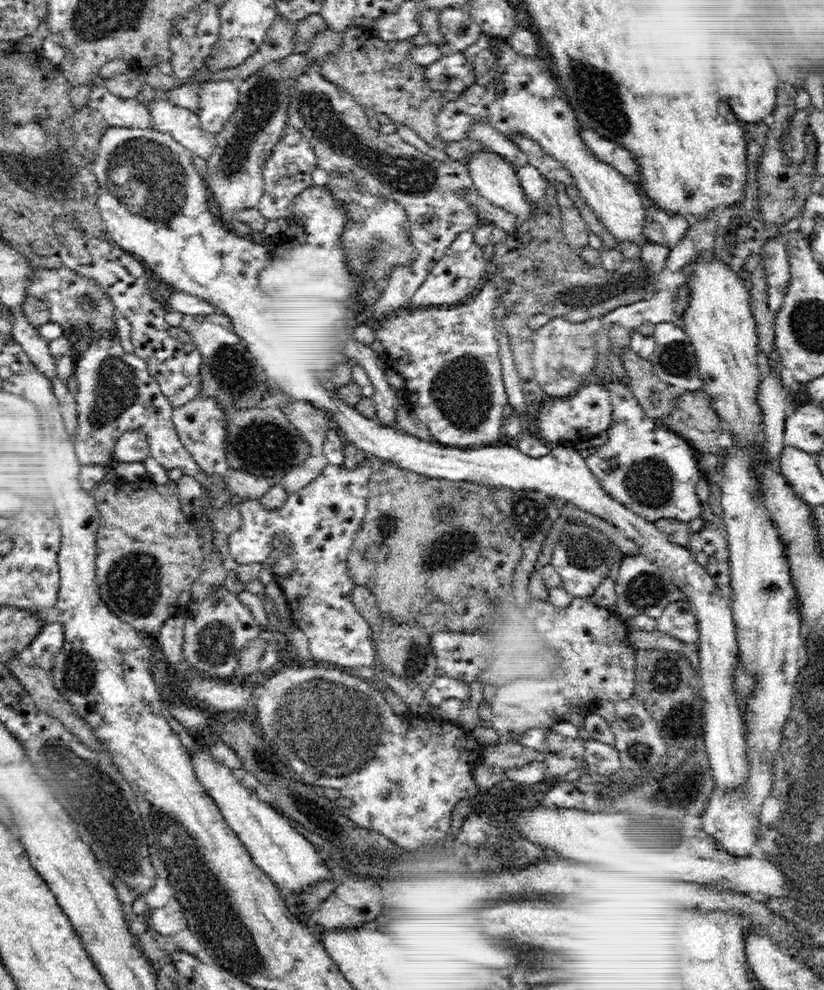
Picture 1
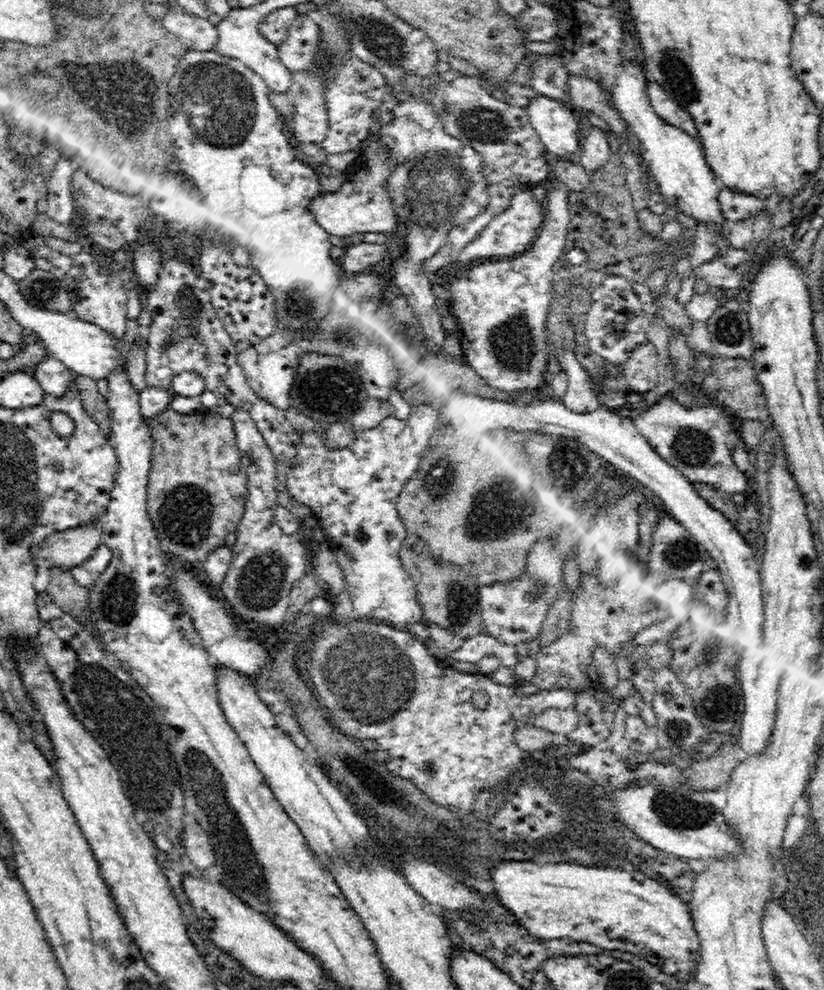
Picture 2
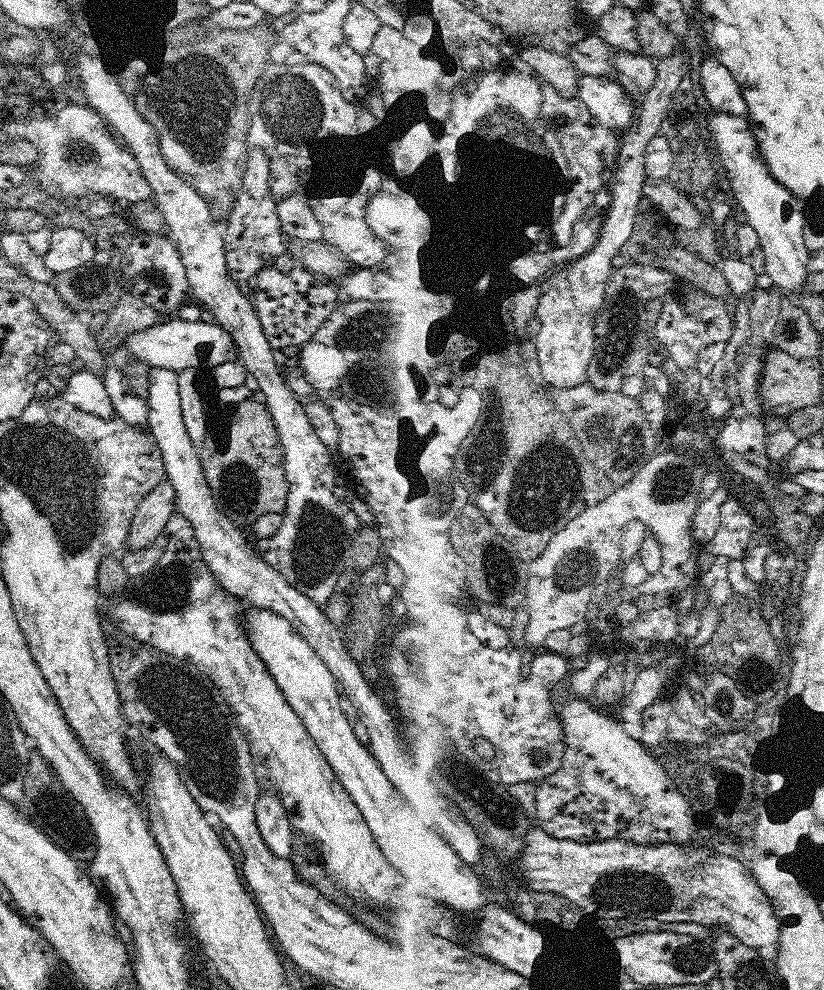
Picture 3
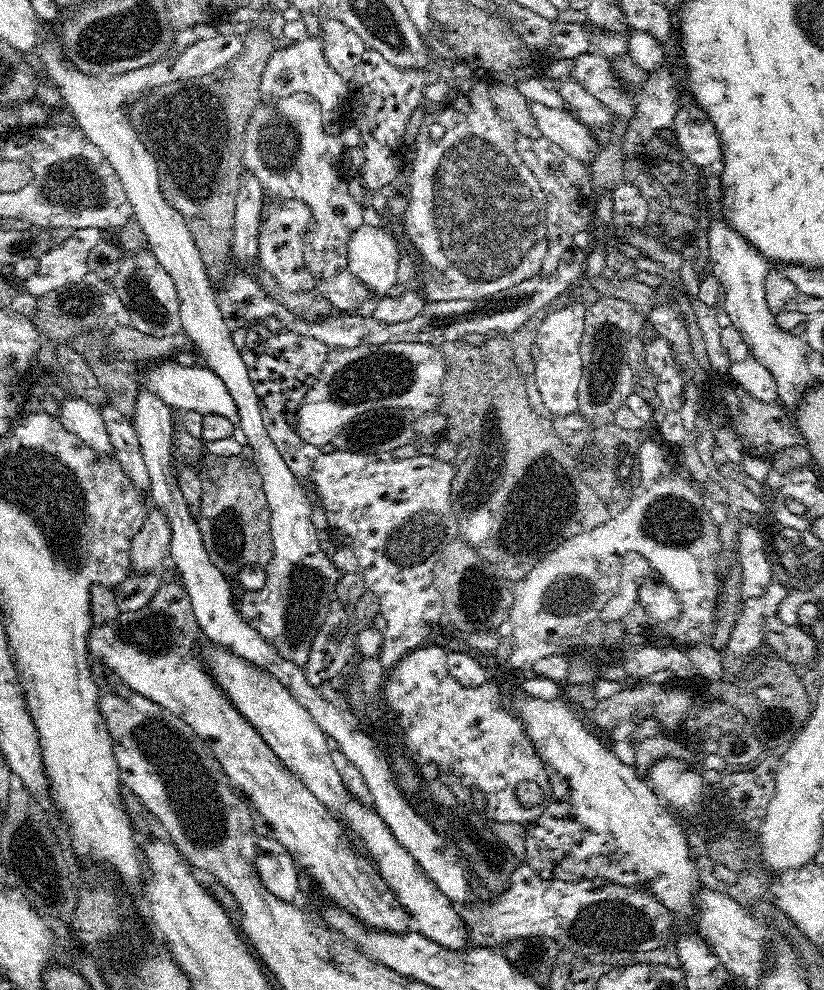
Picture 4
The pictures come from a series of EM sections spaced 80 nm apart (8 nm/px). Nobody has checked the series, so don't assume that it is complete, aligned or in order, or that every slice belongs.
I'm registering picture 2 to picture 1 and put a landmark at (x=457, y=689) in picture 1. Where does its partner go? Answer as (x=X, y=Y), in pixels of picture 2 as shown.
(x=498, y=649)

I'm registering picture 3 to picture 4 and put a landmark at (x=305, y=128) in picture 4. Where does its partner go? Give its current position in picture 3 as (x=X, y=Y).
(x=320, y=99)

